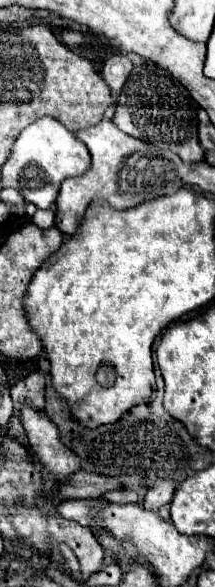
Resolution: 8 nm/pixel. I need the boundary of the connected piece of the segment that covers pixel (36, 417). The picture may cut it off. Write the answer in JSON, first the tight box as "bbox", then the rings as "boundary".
{"bbox":[21,405,79,481],"boundary":[[[29,405],[21,407],[21,421],[27,431],[31,449],[35,451],[35,457],[55,473],[55,479],[61,481],[69,477],[73,471],[79,469],[77,457],[65,449],[65,445],[59,439],[57,427],[49,421],[49,417],[41,411],[31,409]]]}

